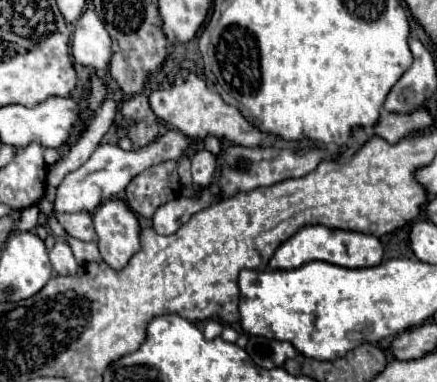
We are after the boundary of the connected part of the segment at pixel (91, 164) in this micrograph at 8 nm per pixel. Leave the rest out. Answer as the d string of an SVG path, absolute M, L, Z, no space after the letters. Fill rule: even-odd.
M168 129L164 135L158 135L154 141L150 141L150 145L144 145L142 149L132 149L132 151L124 151L118 145L102 145L100 143L86 163L82 163L76 171L72 171L64 177L64 181L60 183L58 193L56 193L54 209L58 213L78 213L78 211L92 213L100 205L100 201L116 197L144 169L158 165L162 161L168 161L168 159L178 161L180 155L188 149L188 143L190 143L190 139L184 137L176 129Z

